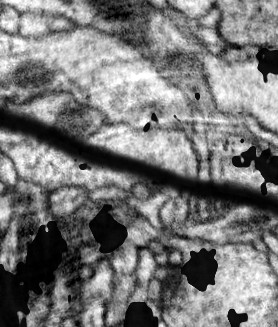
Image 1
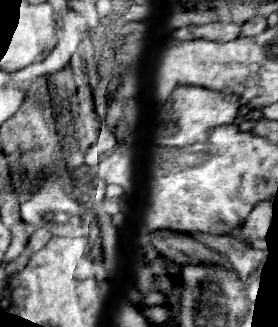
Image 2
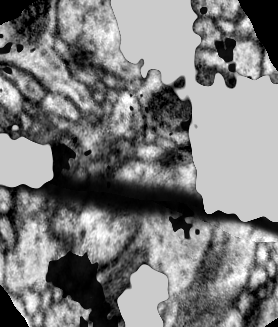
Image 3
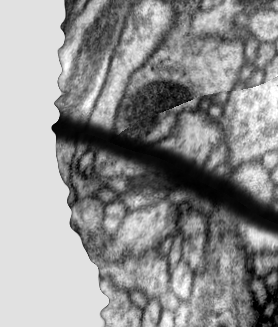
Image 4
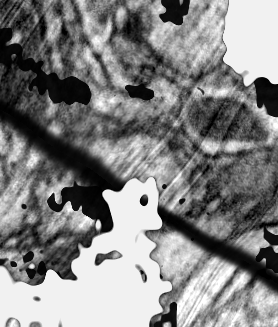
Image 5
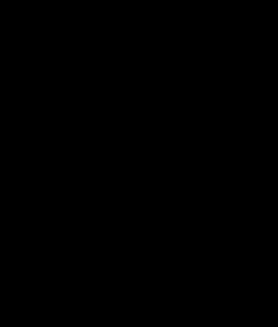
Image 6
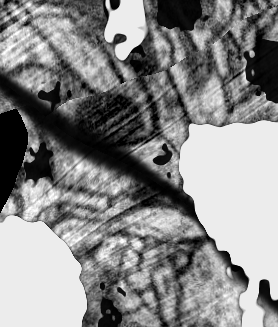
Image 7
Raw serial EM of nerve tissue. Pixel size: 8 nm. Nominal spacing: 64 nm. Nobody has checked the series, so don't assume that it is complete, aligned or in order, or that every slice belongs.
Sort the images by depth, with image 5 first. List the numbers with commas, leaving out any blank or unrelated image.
5, 3, 1, 2, 7, 4

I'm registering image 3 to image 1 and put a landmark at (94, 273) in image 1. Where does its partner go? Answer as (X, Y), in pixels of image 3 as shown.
(24, 117)

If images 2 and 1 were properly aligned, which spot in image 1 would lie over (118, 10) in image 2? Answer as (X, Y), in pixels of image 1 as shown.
(197, 51)

